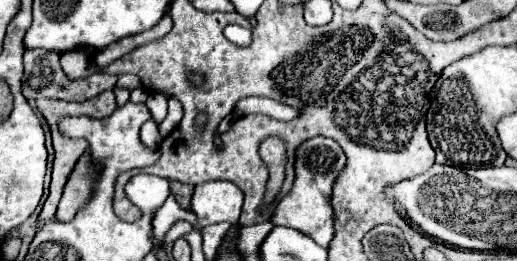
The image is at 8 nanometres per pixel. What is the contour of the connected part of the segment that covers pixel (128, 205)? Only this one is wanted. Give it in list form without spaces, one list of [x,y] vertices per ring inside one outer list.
[[[122,174],[122,176],[118,176],[118,182],[116,182],[116,196],[114,196],[114,212],[122,218],[122,220],[126,220],[126,222],[134,222],[134,220],[138,220],[140,218],[140,214],[138,214],[138,206],[134,206],[134,204],[129,201],[126,197],[126,194],[123,193],[124,186],[130,178],[132,178],[134,174]]]

